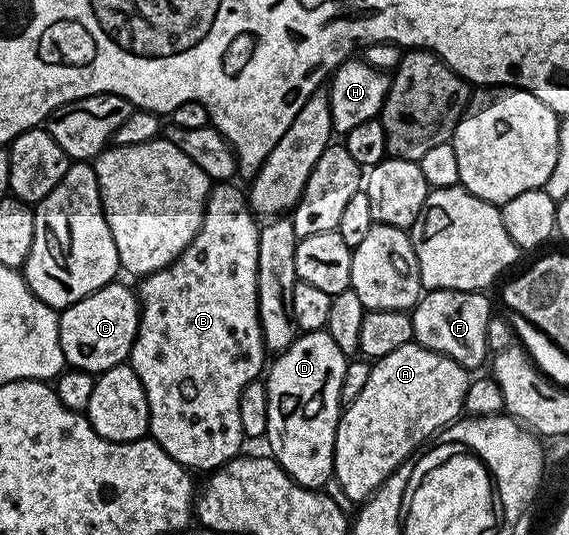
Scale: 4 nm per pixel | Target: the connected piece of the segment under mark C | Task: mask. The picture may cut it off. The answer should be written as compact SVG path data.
M120 281L106 283L101 289L89 293L81 301L62 308L59 317L59 345L64 364L77 371L102 373L120 366L130 356L131 346L135 344L135 335L139 332L139 297Z

